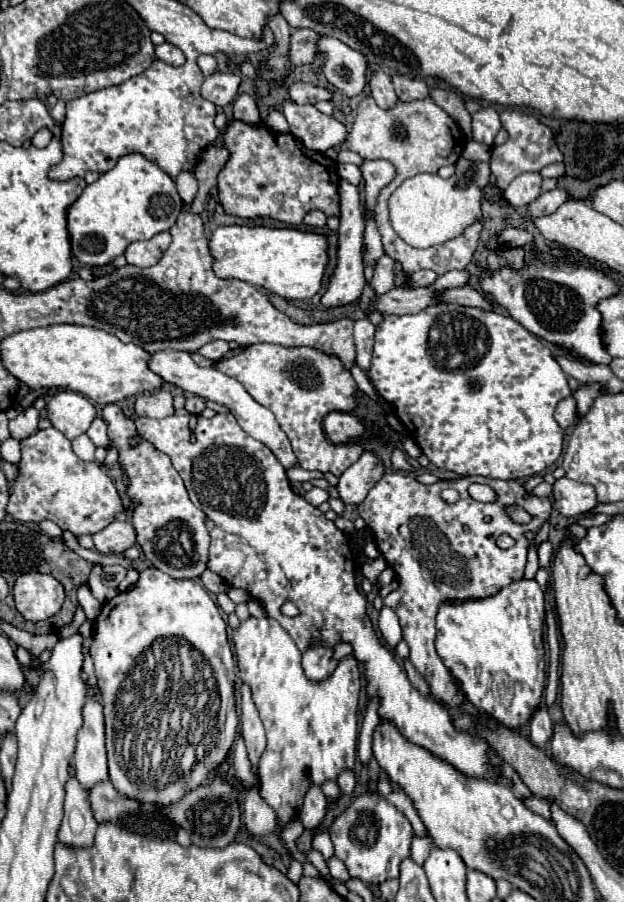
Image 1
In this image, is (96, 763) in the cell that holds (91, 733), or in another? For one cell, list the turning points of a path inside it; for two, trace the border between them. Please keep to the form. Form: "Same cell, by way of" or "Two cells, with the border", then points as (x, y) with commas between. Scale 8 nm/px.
Same cell, by way of (92, 748)

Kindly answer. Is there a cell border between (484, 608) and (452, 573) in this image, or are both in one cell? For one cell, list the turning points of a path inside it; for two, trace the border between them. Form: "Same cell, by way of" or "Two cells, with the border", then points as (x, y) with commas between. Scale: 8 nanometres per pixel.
Two cells, with the border (436, 614), (439, 604), (445, 603), (447, 600), (483, 599), (484, 597), (494, 595), (502, 587), (507, 587), (514, 582)

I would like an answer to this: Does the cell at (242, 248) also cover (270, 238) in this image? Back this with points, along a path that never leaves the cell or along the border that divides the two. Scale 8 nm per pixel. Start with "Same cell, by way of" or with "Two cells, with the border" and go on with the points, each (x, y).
Same cell, by way of (256, 244)

